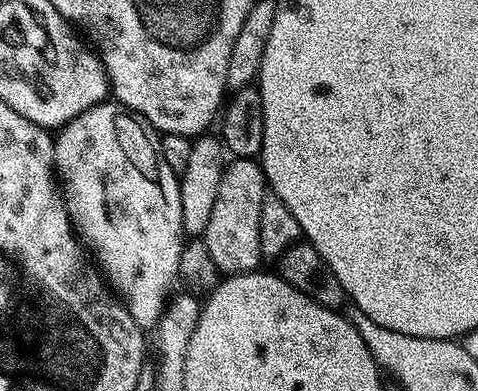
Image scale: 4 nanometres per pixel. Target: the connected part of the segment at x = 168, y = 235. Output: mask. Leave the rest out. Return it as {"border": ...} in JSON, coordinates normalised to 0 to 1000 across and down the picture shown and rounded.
{"border":[[[222,253],[128,322],[115,350],[111,409],[136,535],[163,609],[274,816],[299,847],[318,844],[337,818],[345,772],[358,757],[354,737],[379,696],[379,639],[391,606],[383,581],[379,465],[372,445],[349,427],[349,407],[341,407],[328,332],[264,269]]]}

